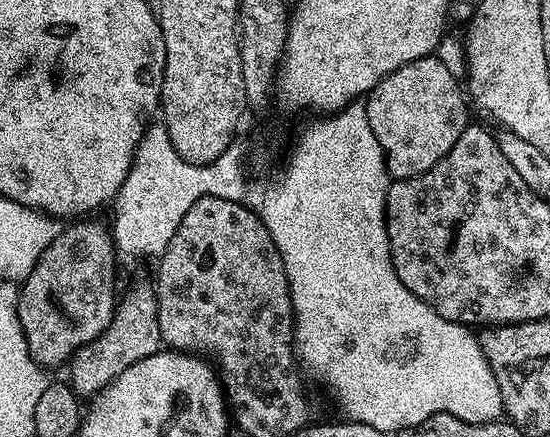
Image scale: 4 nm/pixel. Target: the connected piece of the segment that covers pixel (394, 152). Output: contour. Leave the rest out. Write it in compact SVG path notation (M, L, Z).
M437 54L425 55L422 59L412 61L380 80L375 87L365 96L366 116L368 125L380 143L380 149L386 158L386 170L390 172L391 180L411 179L436 165L452 145L464 133L467 125L462 122L462 117L468 113L467 96L463 88L458 88L459 80L451 73L444 61Z

